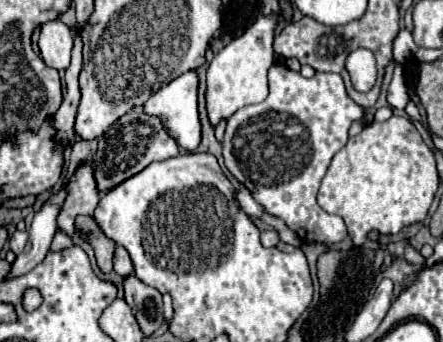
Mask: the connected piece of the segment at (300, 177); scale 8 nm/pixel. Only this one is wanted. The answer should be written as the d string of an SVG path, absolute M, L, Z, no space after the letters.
M273 65L273 67L269 69L269 95L267 95L267 99L261 101L261 103L257 103L257 105L247 105L247 107L235 111L235 113L229 117L229 121L227 121L227 129L225 129L225 137L223 137L223 159L225 159L225 167L231 171L231 175L233 175L241 185L245 185L245 187L251 191L253 199L259 201L259 203L265 207L267 213L271 213L271 215L283 219L283 221L287 223L287 227L299 235L301 241L315 241L315 243L321 243L321 245L325 245L325 247L331 247L331 245L335 245L335 243L339 243L339 241L343 241L343 239L347 237L347 227L345 227L345 223L343 223L341 217L323 211L323 209L317 205L317 199L315 199L315 197L317 197L321 179L323 179L323 175L327 173L327 167L329 167L333 155L335 155L339 149L343 149L345 143L347 143L347 139L349 139L349 137L347 137L347 127L349 127L355 119L361 119L363 113L365 113L365 109L363 109L361 105L357 105L357 103L347 95L345 85L343 85L343 79L339 79L339 77L331 79L331 73L315 73L311 79L307 79L307 77L303 77L301 73L291 71L291 69L285 67L285 65Z

